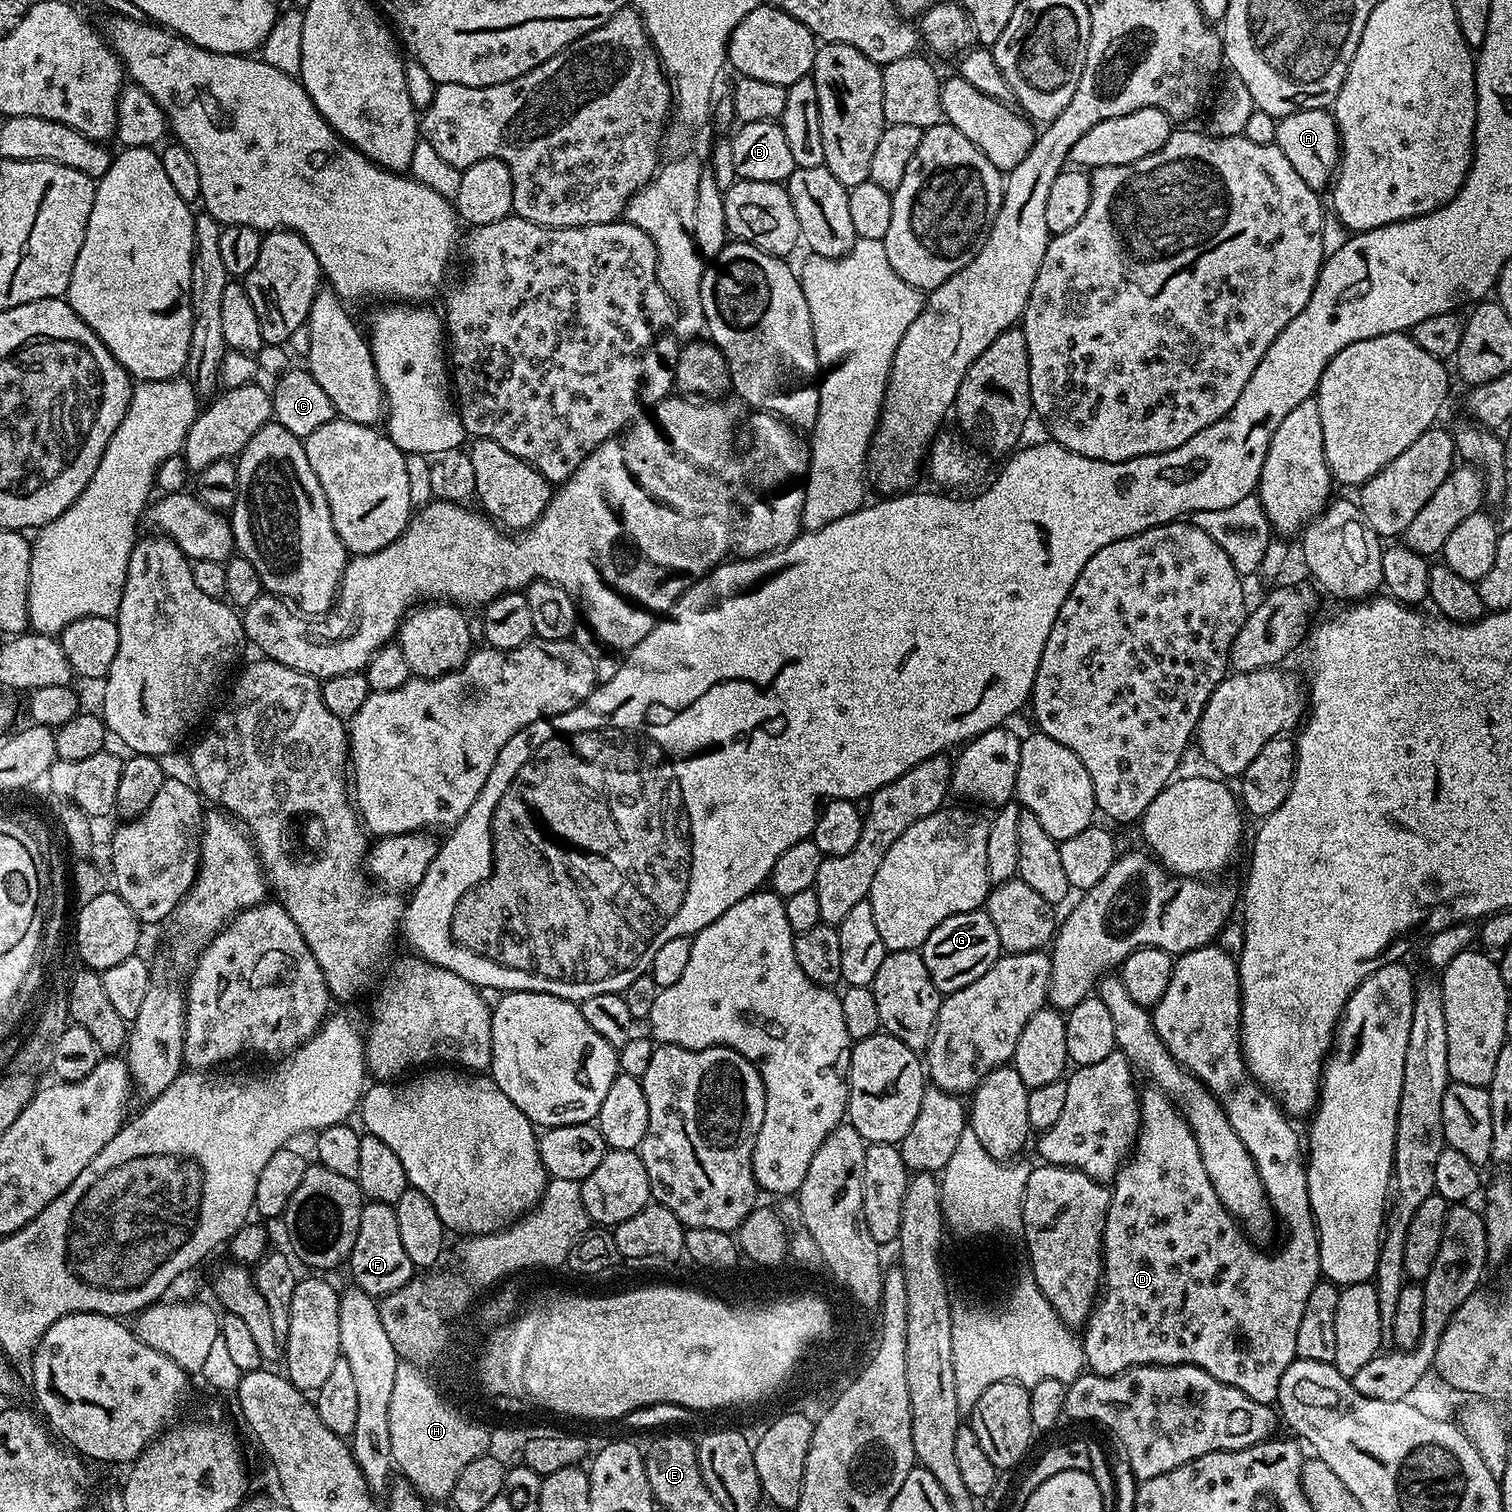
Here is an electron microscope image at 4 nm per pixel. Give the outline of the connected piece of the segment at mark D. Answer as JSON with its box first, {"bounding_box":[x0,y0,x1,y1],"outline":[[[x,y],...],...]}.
{"bounding_box":[1082,943,1322,1406],"outline":[[[1215,943],[1207,944],[1204,948],[1184,952],[1175,957],[1170,974],[1170,986],[1166,986],[1166,994],[1151,1009],[1153,1028],[1158,1038],[1168,1047],[1170,1054],[1181,1066],[1193,1073],[1216,1096],[1222,1110],[1228,1115],[1230,1124],[1234,1126],[1238,1137],[1245,1143],[1246,1150],[1253,1158],[1257,1166],[1258,1174],[1265,1186],[1265,1192],[1275,1212],[1275,1219],[1288,1231],[1288,1237],[1284,1245],[1273,1256],[1267,1256],[1259,1252],[1257,1245],[1246,1235],[1243,1227],[1237,1223],[1235,1217],[1224,1208],[1222,1202],[1211,1185],[1210,1178],[1202,1164],[1202,1156],[1199,1153],[1198,1142],[1191,1132],[1184,1117],[1181,1116],[1176,1105],[1160,1092],[1155,1086],[1143,1089],[1139,1097],[1140,1126],[1136,1133],[1136,1146],[1130,1155],[1120,1165],[1116,1179],[1111,1185],[1110,1206],[1106,1214],[1106,1226],[1104,1227],[1104,1270],[1102,1273],[1102,1291],[1096,1301],[1096,1307],[1092,1309],[1092,1315],[1088,1317],[1088,1323],[1082,1328],[1082,1343],[1084,1345],[1084,1358],[1087,1367],[1093,1376],[1113,1376],[1119,1372],[1125,1372],[1128,1368],[1139,1368],[1141,1364],[1194,1364],[1197,1368],[1206,1370],[1218,1382],[1226,1386],[1234,1386],[1242,1390],[1254,1402],[1269,1406],[1276,1404],[1278,1394],[1278,1382],[1282,1382],[1282,1374],[1286,1374],[1286,1366],[1290,1366],[1297,1359],[1296,1343],[1298,1342],[1298,1322],[1302,1322],[1302,1310],[1306,1310],[1306,1298],[1310,1298],[1310,1290],[1322,1279],[1320,1275],[1320,1243],[1316,1233],[1316,1219],[1312,1216],[1310,1206],[1310,1194],[1308,1193],[1308,1169],[1306,1167],[1306,1152],[1302,1147],[1302,1136],[1296,1133],[1293,1121],[1287,1112],[1280,1107],[1276,1097],[1262,1087],[1252,1075],[1248,1073],[1248,1063],[1244,1061],[1244,1052],[1240,1048],[1240,965],[1237,957],[1232,956],[1224,948],[1216,948]]]}

